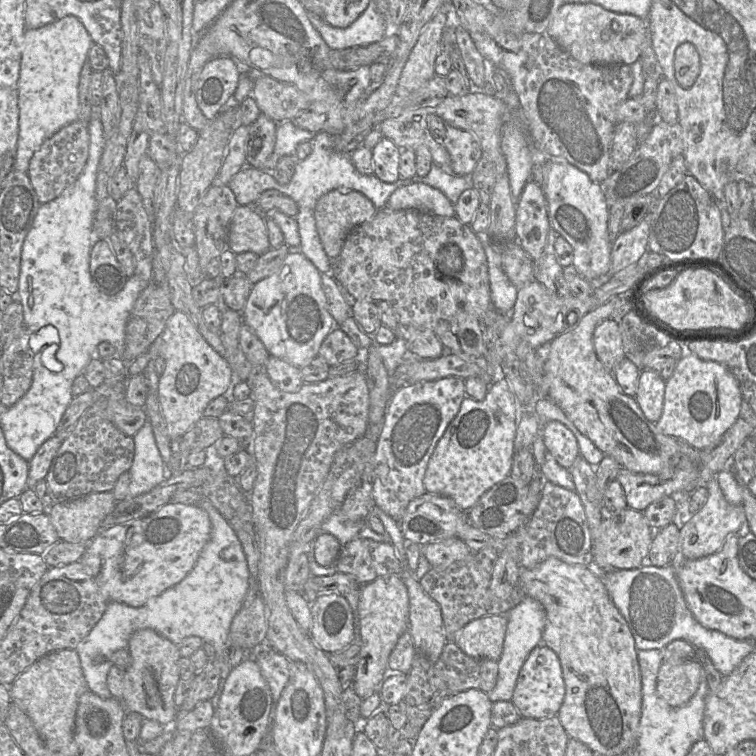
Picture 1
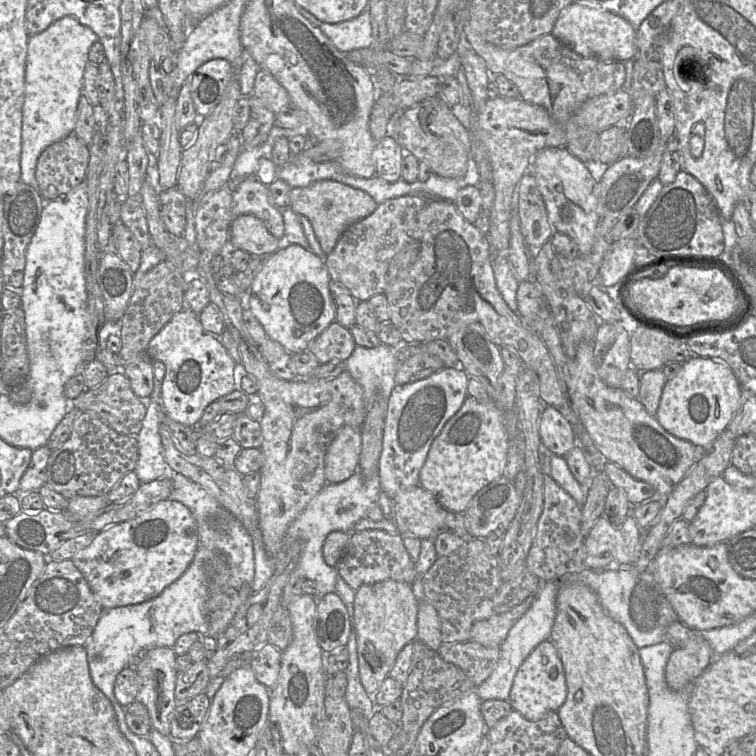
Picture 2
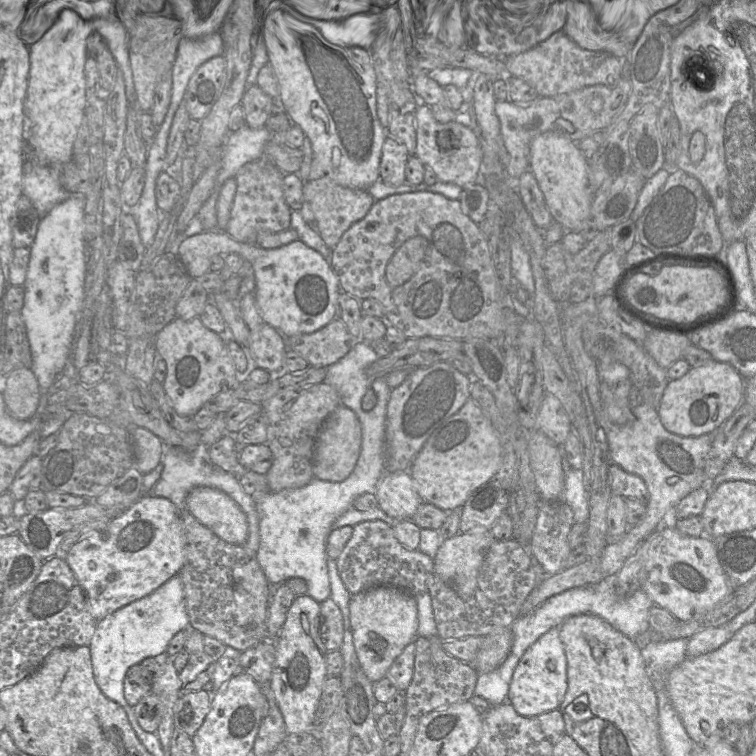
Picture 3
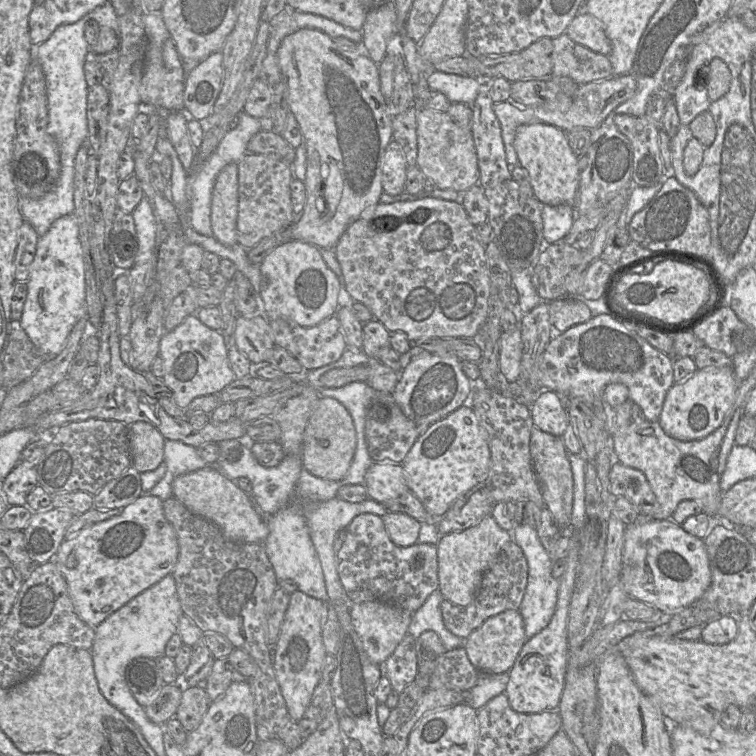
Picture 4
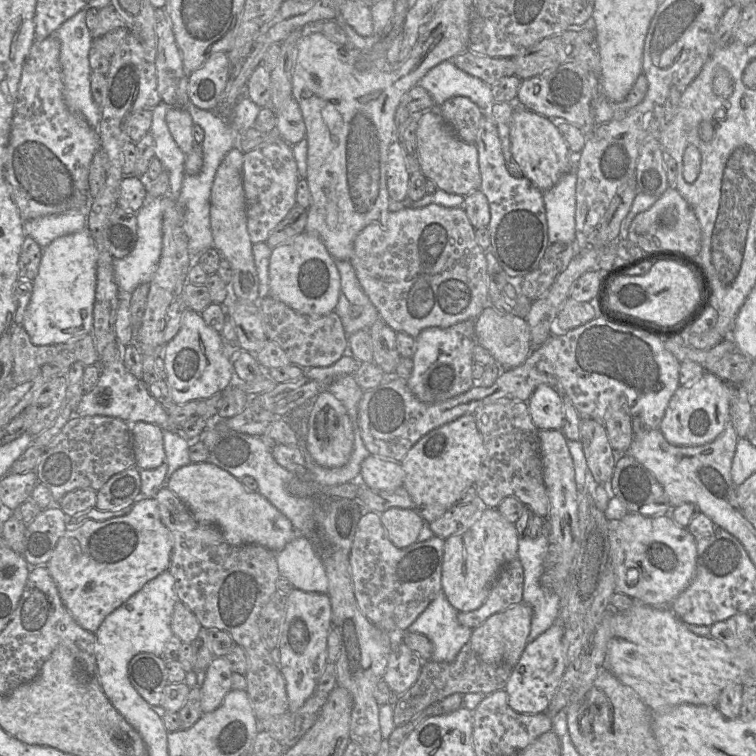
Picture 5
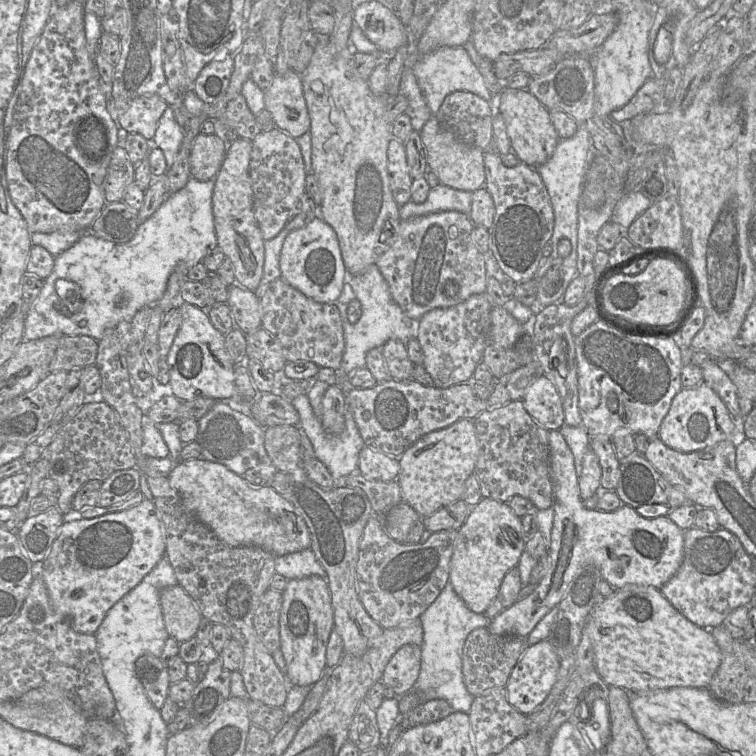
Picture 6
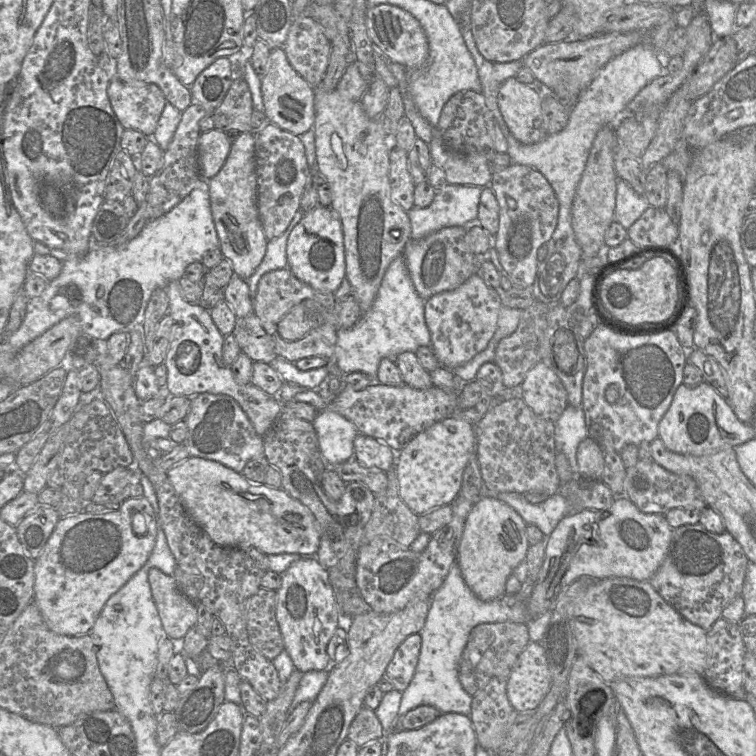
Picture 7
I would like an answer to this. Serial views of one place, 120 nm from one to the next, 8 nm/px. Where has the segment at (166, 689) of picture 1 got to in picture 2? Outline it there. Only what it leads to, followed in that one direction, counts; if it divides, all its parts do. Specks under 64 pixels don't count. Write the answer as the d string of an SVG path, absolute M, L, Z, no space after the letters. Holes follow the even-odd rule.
M152 647L142 654L142 661L137 667L139 690L136 701L142 703L148 710L153 729L169 736L171 716L177 706L175 700L175 686L177 679L176 657L173 648Z

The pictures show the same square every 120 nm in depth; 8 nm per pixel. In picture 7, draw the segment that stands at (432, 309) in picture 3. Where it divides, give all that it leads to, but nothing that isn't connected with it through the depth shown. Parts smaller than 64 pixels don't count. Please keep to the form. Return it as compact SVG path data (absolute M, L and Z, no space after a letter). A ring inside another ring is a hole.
M447 227L406 243L402 255L415 290L425 301L436 294L456 289L478 272L478 257L465 242L466 232L466 227Z

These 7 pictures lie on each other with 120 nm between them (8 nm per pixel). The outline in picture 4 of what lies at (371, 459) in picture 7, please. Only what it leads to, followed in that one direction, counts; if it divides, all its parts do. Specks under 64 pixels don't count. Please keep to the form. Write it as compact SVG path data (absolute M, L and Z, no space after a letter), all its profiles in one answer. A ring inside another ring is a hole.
M373 462L364 478L369 498L384 505L409 490L401 463Z

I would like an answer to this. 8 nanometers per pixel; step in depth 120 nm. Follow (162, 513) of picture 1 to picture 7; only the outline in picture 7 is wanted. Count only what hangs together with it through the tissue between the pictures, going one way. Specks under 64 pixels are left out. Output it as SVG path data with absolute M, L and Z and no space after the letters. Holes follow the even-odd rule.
M144 496L128 499L105 513L83 511L60 518L34 562L33 601L48 628L66 636L89 634L110 597L147 562L158 530L157 514ZM137 513L147 519L143 535L134 530L133 518Z

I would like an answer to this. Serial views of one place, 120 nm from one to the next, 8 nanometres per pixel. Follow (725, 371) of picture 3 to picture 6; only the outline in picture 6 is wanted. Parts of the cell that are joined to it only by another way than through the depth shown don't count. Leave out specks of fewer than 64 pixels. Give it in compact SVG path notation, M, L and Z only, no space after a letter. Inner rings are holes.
M705 382L691 388L682 388L673 398L668 413L661 422L658 437L668 447L679 452L694 452L711 447L727 439L745 437L738 431L719 395Z

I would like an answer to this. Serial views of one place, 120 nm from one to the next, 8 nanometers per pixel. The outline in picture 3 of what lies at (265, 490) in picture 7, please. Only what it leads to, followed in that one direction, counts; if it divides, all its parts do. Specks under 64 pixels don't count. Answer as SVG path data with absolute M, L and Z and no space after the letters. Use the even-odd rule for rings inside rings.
M196 487L186 498L188 511L219 538L243 545L248 534L247 518L238 504L225 492Z

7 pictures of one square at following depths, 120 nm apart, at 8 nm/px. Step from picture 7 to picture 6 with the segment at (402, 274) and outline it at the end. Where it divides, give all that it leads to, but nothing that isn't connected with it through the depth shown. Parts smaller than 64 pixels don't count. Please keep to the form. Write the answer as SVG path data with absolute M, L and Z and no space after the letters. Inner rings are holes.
M375 264L368 266L358 275L348 276L347 281L352 286L355 299L359 300L362 308L362 315L356 323L352 324L348 320L342 321L345 350L340 368L342 374L351 375L355 370L366 366L366 355L371 349L381 348L390 339L399 339L406 342L411 338L417 338L418 321L406 316L400 306L393 300L387 281Z

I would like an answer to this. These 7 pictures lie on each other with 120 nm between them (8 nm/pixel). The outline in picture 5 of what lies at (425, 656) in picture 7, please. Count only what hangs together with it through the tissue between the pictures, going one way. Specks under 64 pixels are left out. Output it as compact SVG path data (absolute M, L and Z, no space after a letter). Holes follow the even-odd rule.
M440 591L406 631L423 634L432 642L430 660L452 662L472 635L471 629L459 623L457 615L458 611Z

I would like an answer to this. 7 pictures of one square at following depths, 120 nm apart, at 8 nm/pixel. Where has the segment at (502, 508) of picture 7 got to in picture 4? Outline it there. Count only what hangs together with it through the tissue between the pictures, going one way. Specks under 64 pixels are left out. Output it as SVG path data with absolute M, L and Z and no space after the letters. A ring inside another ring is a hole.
M492 515L487 516L479 524L462 532L442 535L437 543L439 591L442 596L456 605L467 606L471 604L476 596L484 573L490 567L502 547L511 540L513 540L512 533L502 529Z

